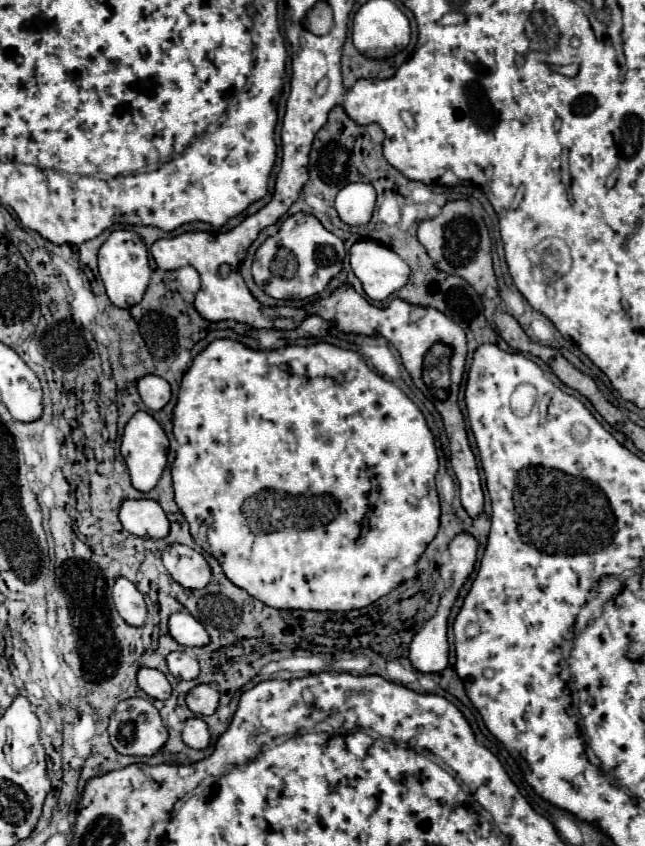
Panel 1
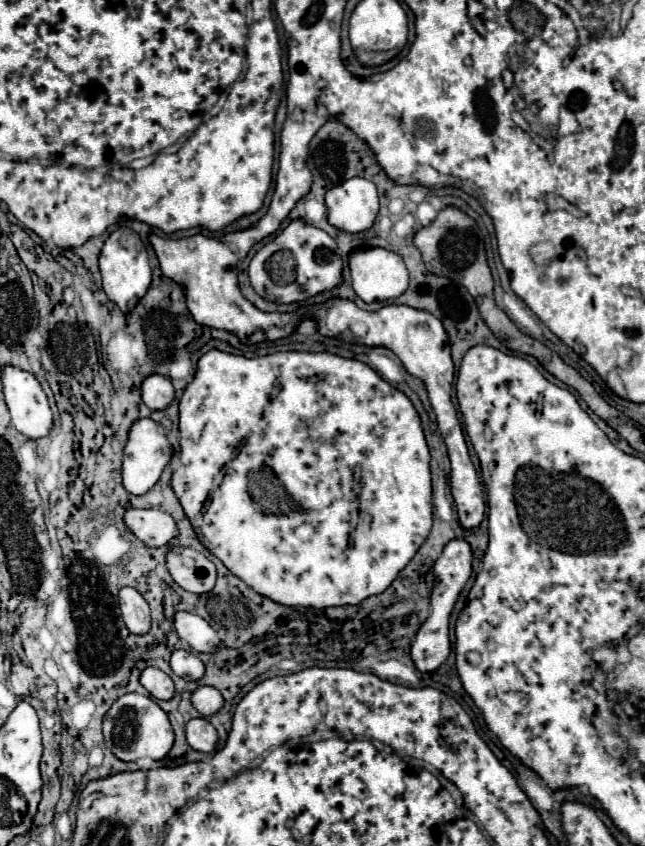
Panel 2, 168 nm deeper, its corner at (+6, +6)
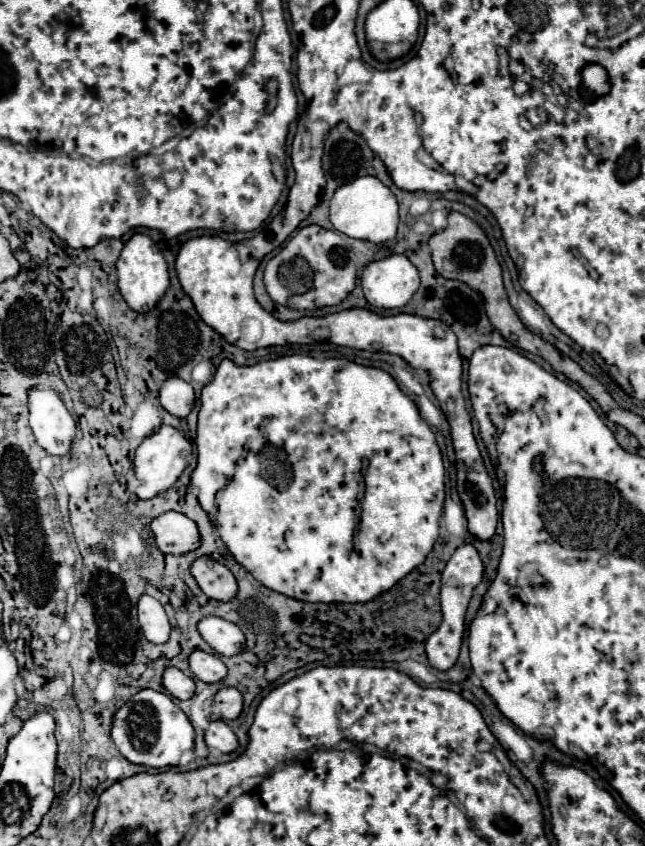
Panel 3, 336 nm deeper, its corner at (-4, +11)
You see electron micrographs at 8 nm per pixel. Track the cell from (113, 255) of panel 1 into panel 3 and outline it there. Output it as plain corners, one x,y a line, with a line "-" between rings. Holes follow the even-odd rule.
135,233
123,247
119,259
117,259
117,287
123,295
123,299
127,301
127,305
137,311
137,313
145,313
151,307
155,307
155,303
163,297
163,293
169,287
169,271
167,271
167,263
161,255
161,249
157,247
155,241
151,241
147,235
143,233

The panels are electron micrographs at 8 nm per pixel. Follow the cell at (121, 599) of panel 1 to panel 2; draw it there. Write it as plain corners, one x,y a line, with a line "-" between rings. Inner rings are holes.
123,588
119,592
119,604
121,604
123,622
127,622
129,632
147,634
151,630
149,604
135,588

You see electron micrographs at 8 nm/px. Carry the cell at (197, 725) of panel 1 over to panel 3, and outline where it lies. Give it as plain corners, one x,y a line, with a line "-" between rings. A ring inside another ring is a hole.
211,721
207,731
205,731
205,743
209,747
219,749
221,753
231,753
237,749
237,737
235,733
227,727
225,721

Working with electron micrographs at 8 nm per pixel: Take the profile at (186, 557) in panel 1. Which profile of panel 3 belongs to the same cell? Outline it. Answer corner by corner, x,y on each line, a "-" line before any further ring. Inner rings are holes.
199,557
191,563
189,571
207,597
219,601
229,601
231,597
235,597
237,581
223,563
217,563
209,557

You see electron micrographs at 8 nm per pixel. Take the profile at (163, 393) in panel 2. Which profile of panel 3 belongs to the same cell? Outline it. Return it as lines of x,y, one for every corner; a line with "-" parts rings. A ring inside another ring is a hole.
173,375
161,385
159,401
161,401
161,407
165,411
169,411
171,415
187,417
189,411
193,409
193,403
195,403
193,387
187,381

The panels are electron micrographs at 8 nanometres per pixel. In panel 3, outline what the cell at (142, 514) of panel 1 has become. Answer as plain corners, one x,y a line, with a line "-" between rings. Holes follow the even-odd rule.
167,511
165,515
155,517
151,521
151,529
161,553
181,555
199,547
197,525
177,511

